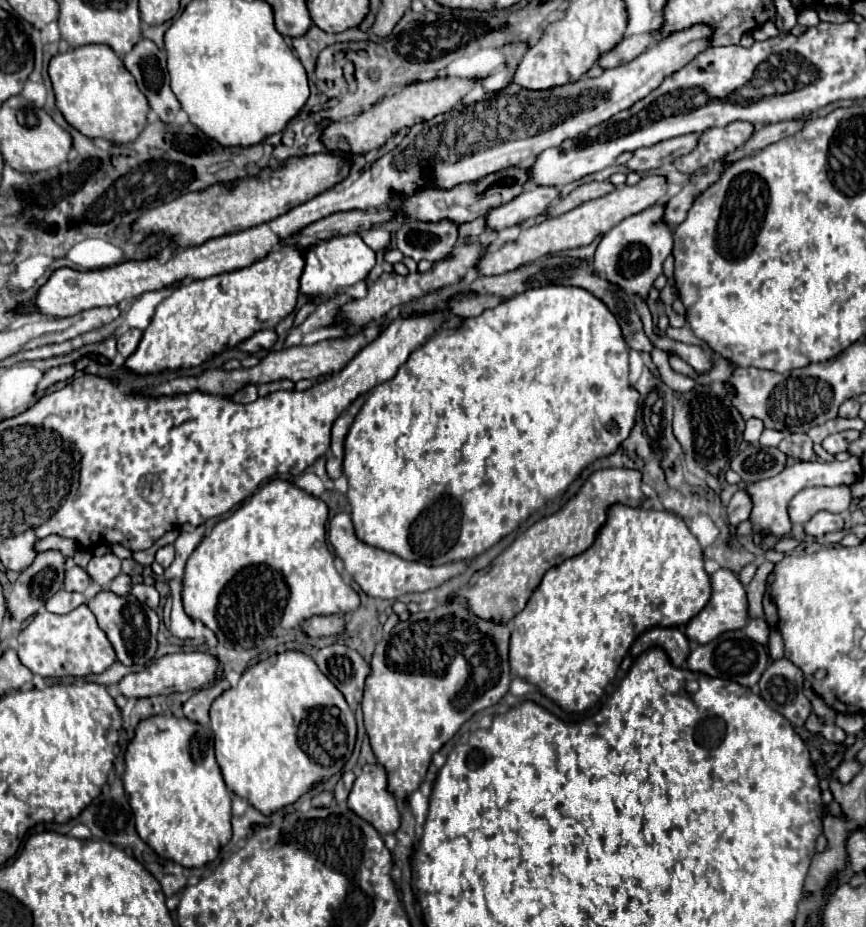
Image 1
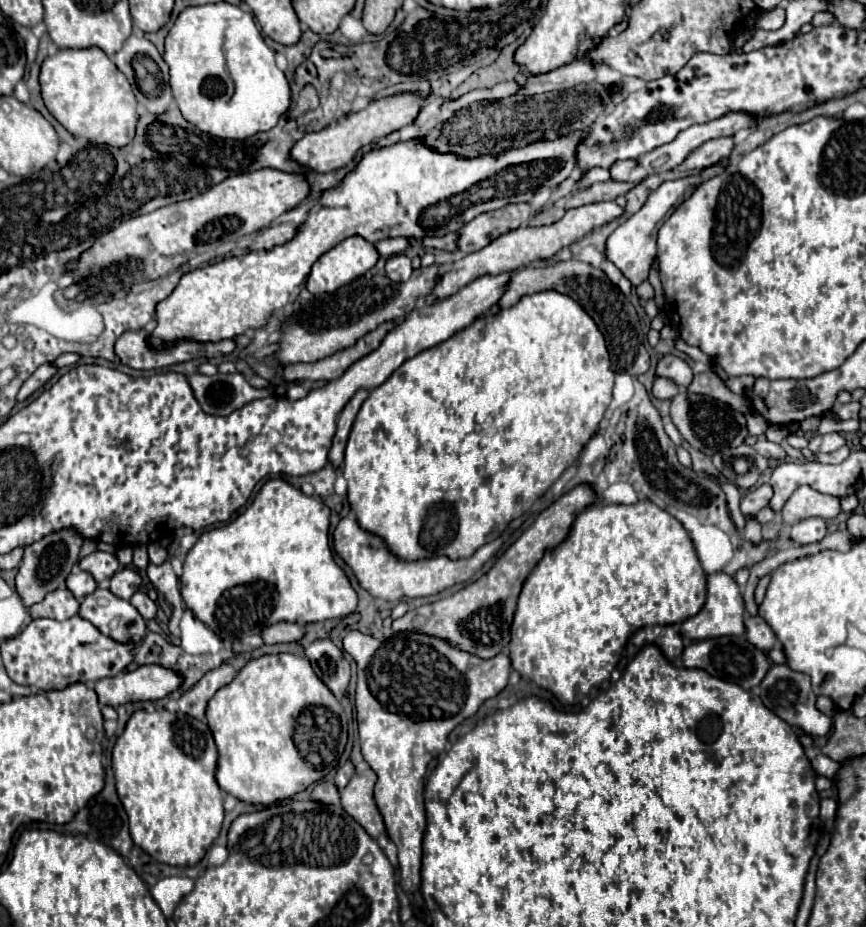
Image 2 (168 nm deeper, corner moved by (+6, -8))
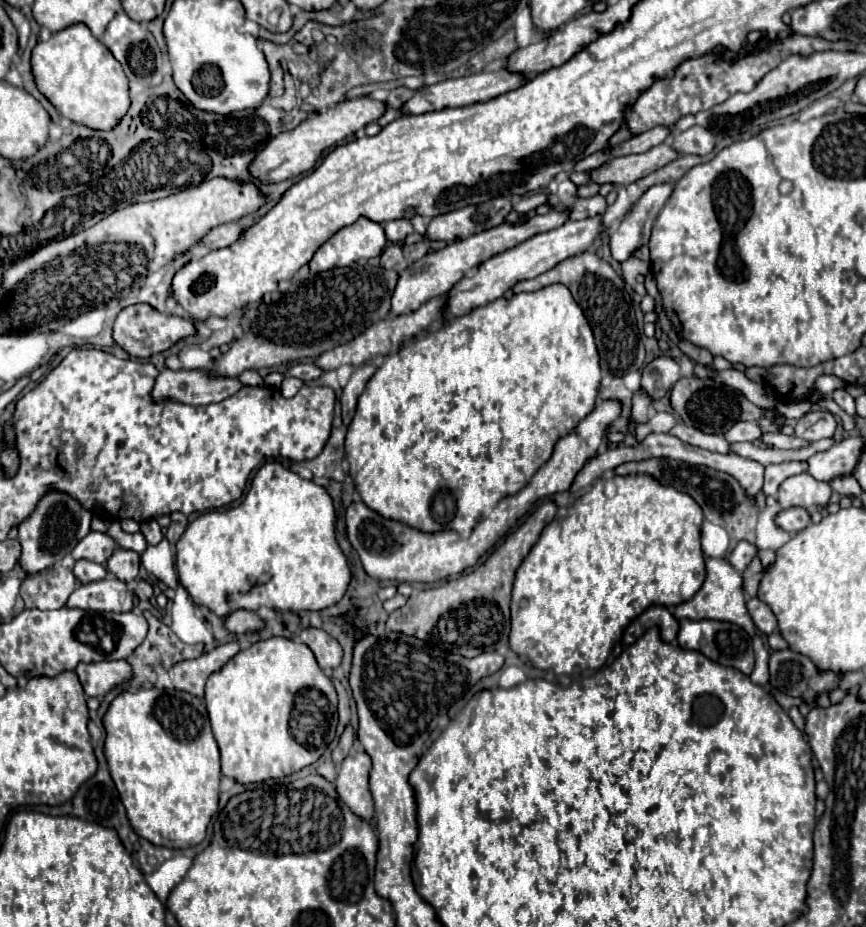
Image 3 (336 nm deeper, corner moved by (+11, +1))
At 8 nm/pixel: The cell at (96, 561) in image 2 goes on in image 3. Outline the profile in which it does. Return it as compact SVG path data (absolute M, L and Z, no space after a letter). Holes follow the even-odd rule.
M90 532L90 534L84 536L84 538L78 542L78 546L72 550L72 556L74 556L74 560L86 558L86 560L104 564L104 562L112 556L114 550L116 550L116 546L114 546L112 536L102 534L102 532Z

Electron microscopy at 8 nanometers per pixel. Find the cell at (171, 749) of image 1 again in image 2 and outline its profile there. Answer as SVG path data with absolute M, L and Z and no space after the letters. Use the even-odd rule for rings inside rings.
M135 711L127 721L123 735L113 749L113 771L117 781L117 795L129 817L129 831L133 841L155 861L193 867L197 865L211 843L219 837L223 823L223 791L215 781L217 749L207 723L169 711Z

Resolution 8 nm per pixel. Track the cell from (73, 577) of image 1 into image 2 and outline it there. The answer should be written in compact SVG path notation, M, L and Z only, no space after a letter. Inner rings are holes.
M75 569L69 577L67 577L67 589L73 593L73 597L81 603L89 593L93 593L97 589L97 583L93 579L91 573L85 573L81 569Z

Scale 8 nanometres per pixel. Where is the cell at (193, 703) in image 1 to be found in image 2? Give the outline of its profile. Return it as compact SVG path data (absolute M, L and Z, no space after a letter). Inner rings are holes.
M223 663L219 669L209 671L191 691L183 693L179 699L179 709L181 713L195 717L195 719L205 719L205 709L209 699L225 685L229 685L235 679L235 669L229 663Z

